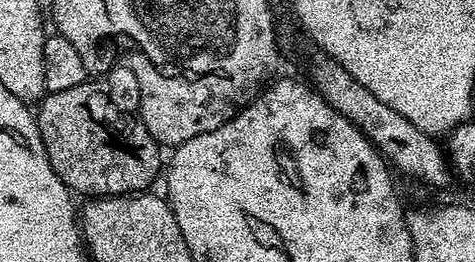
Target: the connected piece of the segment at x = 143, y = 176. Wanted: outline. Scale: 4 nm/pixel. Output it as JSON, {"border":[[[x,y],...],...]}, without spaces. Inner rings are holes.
{"border":[[[117,64],[109,71],[108,77],[101,81],[89,79],[78,83],[78,87],[69,87],[67,91],[48,93],[39,102],[34,116],[36,126],[42,135],[46,155],[62,183],[68,186],[73,194],[85,193],[85,198],[123,197],[134,193],[143,193],[153,188],[156,176],[161,176],[160,142],[150,135],[146,123],[140,118],[140,84],[126,66]]]}

